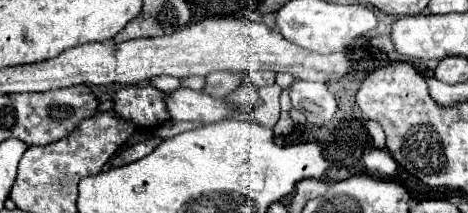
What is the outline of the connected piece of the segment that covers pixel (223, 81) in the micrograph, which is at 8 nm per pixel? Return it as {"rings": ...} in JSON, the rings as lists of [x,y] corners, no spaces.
{"rings":[[[212,72],[210,76],[206,76],[206,92],[212,94],[214,98],[224,98],[228,92],[236,90],[240,84],[240,76],[238,74],[230,74],[230,72]]]}

